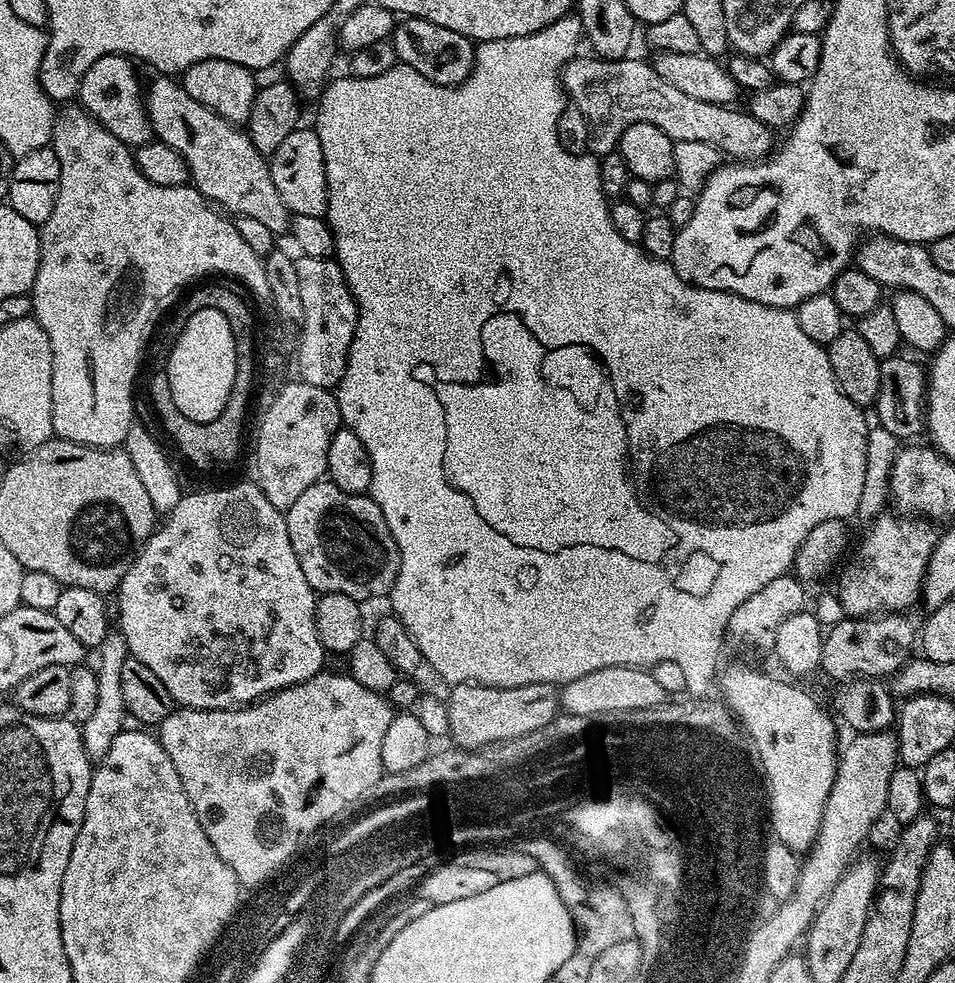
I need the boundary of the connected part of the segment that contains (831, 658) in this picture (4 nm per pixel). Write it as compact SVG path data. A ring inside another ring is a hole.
M890 612L845 618L831 625L825 633L820 668L834 678L888 678L908 663L913 655L912 647L915 649L917 644L918 620L912 614Z

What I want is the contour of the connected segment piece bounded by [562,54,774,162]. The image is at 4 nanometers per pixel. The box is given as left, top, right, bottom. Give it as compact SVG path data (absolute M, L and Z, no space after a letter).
M577 55L567 61L562 69L562 83L567 99L576 103L576 108L588 119L588 148L591 155L599 158L617 151L620 136L634 122L650 122L662 130L674 142L706 142L710 146L719 148L725 157L736 162L759 162L773 151L773 129L767 128L758 118L749 115L746 110L739 112L739 107L715 104L714 102L698 102L698 98L690 98L683 90L670 86L652 69L651 63L645 60L601 60L595 55Z

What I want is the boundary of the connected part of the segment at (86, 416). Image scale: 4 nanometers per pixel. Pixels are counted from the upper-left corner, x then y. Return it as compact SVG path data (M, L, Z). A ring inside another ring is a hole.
M79 103L61 108L52 123L50 145L58 154L60 185L54 211L38 228L40 261L30 293L32 316L42 326L52 351L53 433L85 448L119 448L134 423L132 387L164 303L183 284L191 285L196 282L191 280L207 272L233 276L264 298L268 296L266 270L262 257L242 238L235 223L227 215L219 216L196 187L154 186L138 170L133 149L114 138Z

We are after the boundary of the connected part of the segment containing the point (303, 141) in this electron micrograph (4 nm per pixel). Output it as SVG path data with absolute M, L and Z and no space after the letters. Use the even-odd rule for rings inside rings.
M298 126L274 150L269 172L278 195L292 216L324 216L328 211L326 166L322 158L322 142L318 142L315 127Z

